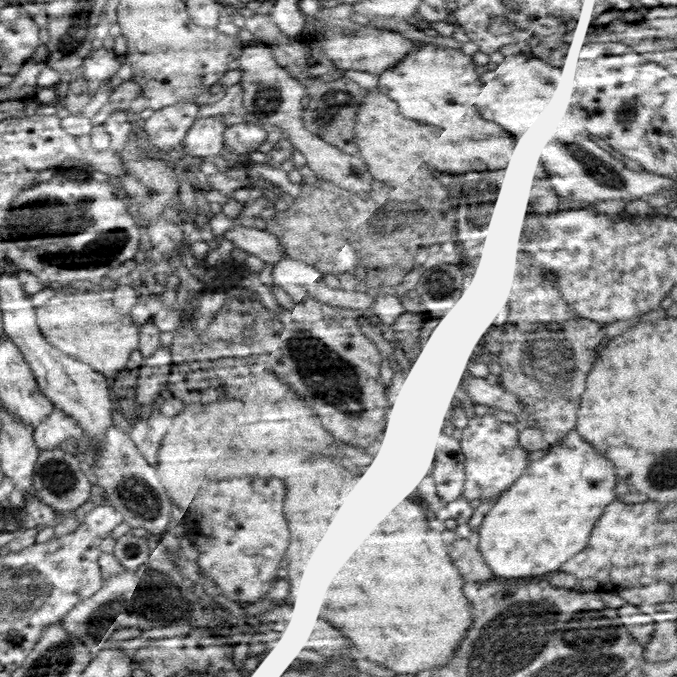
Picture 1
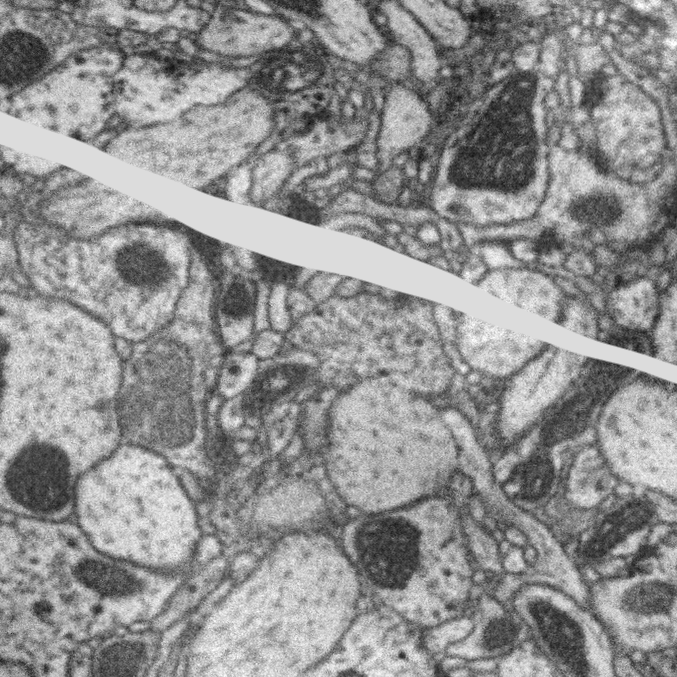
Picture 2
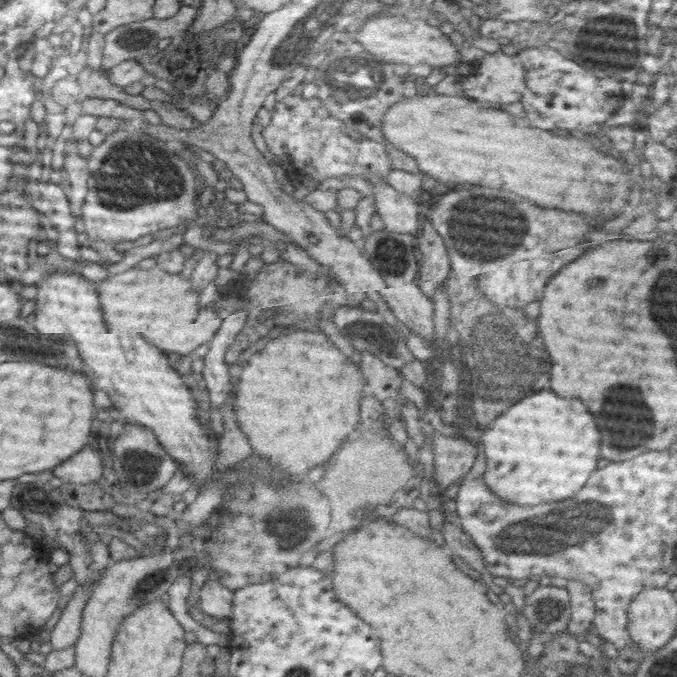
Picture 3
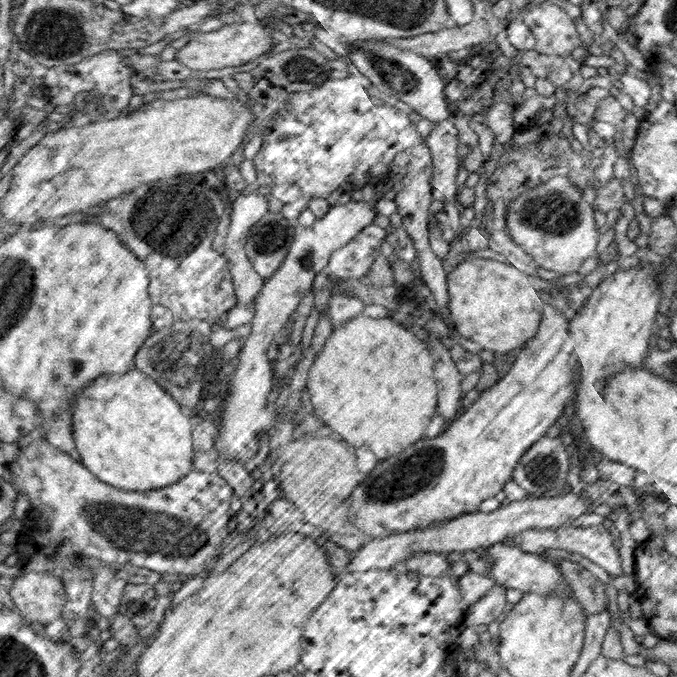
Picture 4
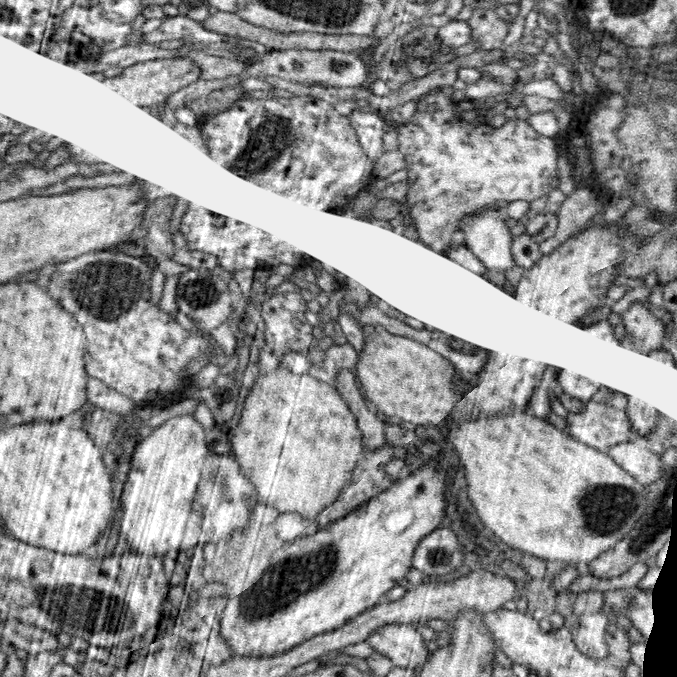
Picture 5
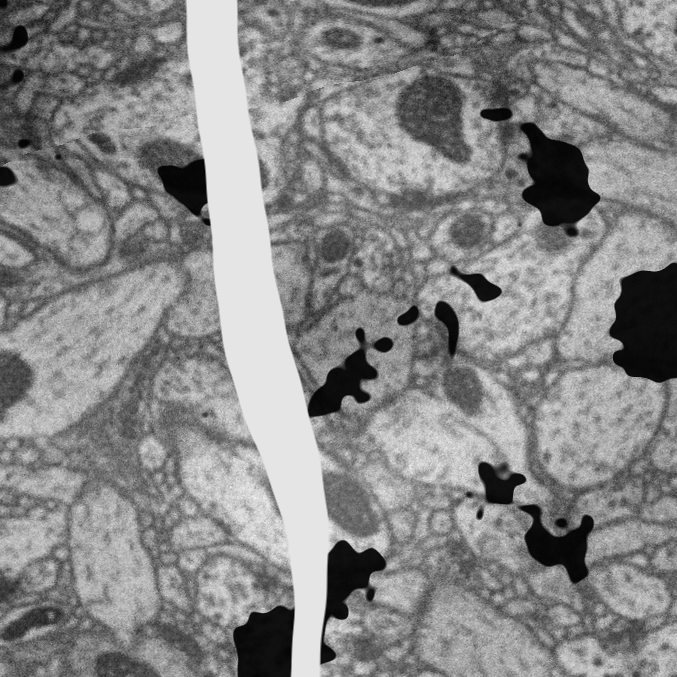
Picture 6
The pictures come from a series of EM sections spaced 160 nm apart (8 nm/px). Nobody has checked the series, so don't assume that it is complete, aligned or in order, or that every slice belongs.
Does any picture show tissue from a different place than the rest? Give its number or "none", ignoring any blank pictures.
none

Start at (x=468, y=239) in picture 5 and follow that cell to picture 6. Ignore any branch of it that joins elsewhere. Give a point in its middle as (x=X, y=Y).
(x=130, y=221)

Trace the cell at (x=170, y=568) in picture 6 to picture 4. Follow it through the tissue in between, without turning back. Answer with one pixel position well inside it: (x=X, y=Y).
(x=491, y=608)

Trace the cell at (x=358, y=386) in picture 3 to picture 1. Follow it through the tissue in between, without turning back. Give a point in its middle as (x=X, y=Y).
(x=246, y=422)

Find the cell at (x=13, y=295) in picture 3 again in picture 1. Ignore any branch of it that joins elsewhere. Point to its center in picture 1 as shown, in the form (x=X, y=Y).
(x=16, y=387)

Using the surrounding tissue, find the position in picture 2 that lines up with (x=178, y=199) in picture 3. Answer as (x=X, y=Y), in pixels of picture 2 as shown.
(x=460, y=186)

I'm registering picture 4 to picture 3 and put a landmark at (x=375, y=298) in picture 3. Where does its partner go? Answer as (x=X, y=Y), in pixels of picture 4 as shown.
(x=313, y=297)

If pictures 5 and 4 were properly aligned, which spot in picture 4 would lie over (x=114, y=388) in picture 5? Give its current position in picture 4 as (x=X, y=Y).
(x=181, y=322)

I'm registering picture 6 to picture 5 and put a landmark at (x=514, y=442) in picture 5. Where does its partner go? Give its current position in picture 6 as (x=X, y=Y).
(x=74, y=331)

